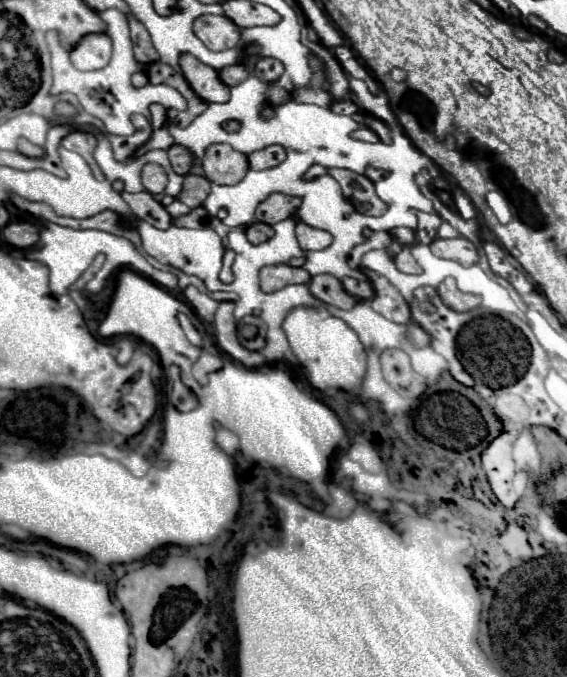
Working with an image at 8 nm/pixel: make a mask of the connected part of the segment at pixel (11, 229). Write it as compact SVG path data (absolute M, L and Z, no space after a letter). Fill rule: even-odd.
M28 221L8 223L2 233L4 233L6 241L16 245L16 247L32 247L40 239L40 229L34 223L28 223Z

